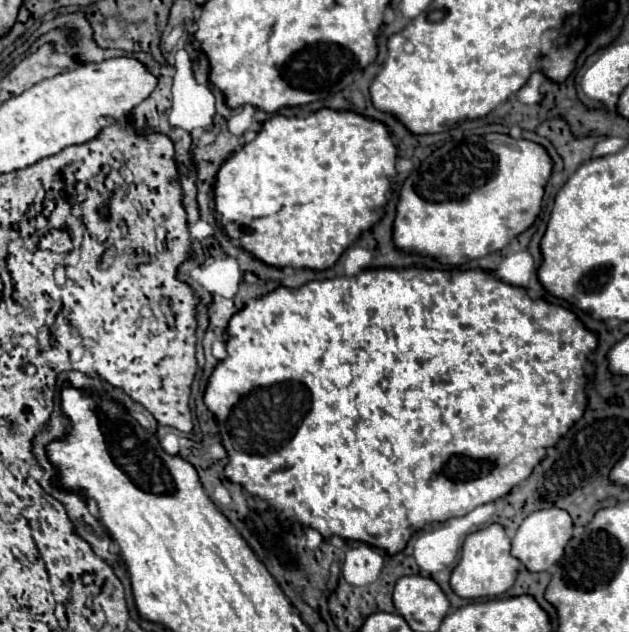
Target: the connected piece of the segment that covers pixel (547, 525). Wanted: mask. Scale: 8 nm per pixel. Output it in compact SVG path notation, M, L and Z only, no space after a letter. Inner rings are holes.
M550 507L550 509L540 509L530 513L522 525L518 527L514 539L512 539L512 553L514 557L518 557L530 571L546 571L550 569L554 563L558 563L558 559L564 553L566 543L570 541L574 531L574 523L568 511L558 509L558 507Z

